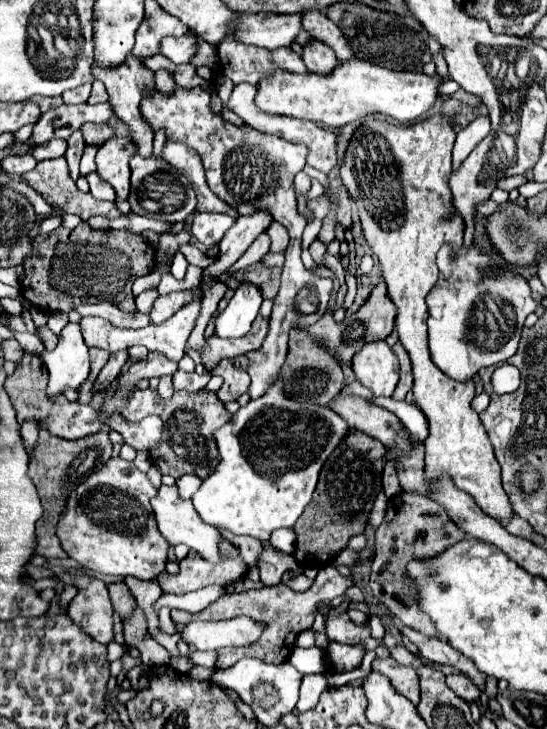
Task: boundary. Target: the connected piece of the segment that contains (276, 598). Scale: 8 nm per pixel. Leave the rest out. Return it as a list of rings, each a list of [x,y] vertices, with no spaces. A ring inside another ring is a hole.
[[[327,564],[325,568],[319,570],[313,586],[307,592],[293,592],[285,584],[277,584],[277,586],[269,586],[269,588],[261,588],[261,590],[225,594],[223,598],[219,598],[209,608],[205,608],[203,612],[197,612],[197,614],[183,612],[183,610],[171,610],[171,618],[179,628],[185,628],[193,620],[227,620],[227,618],[235,618],[235,616],[249,616],[255,622],[265,624],[265,630],[261,632],[259,640],[253,642],[253,646],[226,647],[226,649],[218,650],[219,657],[215,666],[229,668],[245,656],[261,658],[261,660],[273,662],[273,664],[281,664],[289,658],[289,654],[295,646],[295,640],[297,640],[297,634],[301,630],[311,628],[315,614],[317,614],[317,604],[333,600],[337,596],[343,596],[349,586],[353,586],[353,580],[343,578],[333,564]]]

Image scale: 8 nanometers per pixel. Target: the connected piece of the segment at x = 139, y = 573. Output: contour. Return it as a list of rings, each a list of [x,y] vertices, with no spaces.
[[[111,458],[69,496],[67,510],[57,528],[61,546],[69,558],[99,574],[157,580],[157,576],[165,572],[169,544],[159,532],[149,504],[155,496],[157,488],[149,482],[147,474],[137,470],[133,462]]]

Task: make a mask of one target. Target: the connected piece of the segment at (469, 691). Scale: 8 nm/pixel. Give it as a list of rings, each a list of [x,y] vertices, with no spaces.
[[[449,674],[447,676],[447,686],[463,700],[475,702],[481,696],[481,690],[465,676],[465,674]]]

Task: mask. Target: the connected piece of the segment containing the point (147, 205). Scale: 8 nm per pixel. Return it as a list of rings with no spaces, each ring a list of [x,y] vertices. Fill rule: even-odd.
[[[139,154],[133,156],[131,160],[131,194],[129,194],[129,202],[131,202],[131,210],[141,214],[141,216],[149,216],[149,218],[157,218],[163,222],[177,222],[177,220],[187,220],[189,214],[195,212],[197,206],[197,198],[195,198],[195,190],[189,184],[189,180],[185,176],[181,176],[177,170],[173,170],[165,160],[161,158],[141,158]]]

